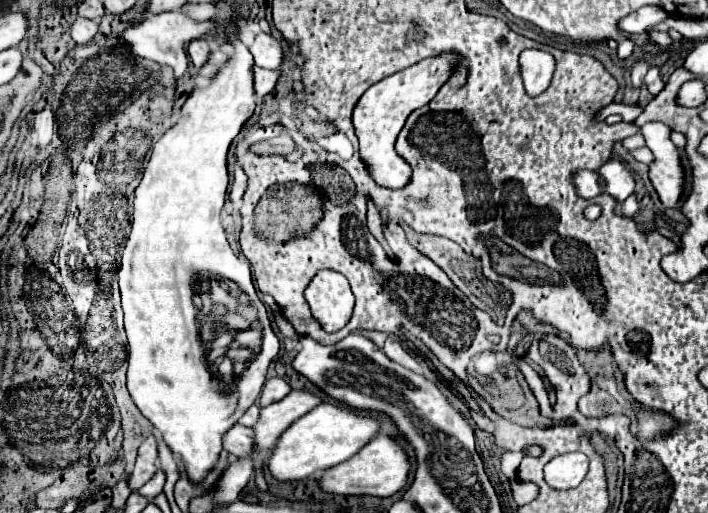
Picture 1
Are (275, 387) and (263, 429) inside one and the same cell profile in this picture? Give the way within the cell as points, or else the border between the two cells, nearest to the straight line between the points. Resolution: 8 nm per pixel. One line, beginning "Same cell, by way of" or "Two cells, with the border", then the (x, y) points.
Two cells, with the border (260, 407), (265, 408), (270, 404), (279, 402), (280, 400), (282, 400), (282, 398), (285, 398), (291, 391)

